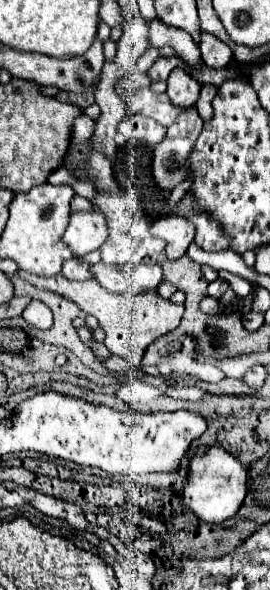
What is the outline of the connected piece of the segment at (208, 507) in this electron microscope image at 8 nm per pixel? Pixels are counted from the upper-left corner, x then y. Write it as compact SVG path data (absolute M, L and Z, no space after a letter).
M198 447L196 455L188 465L188 473L184 479L182 505L190 509L198 519L208 523L222 523L234 517L246 497L246 467L222 447Z

